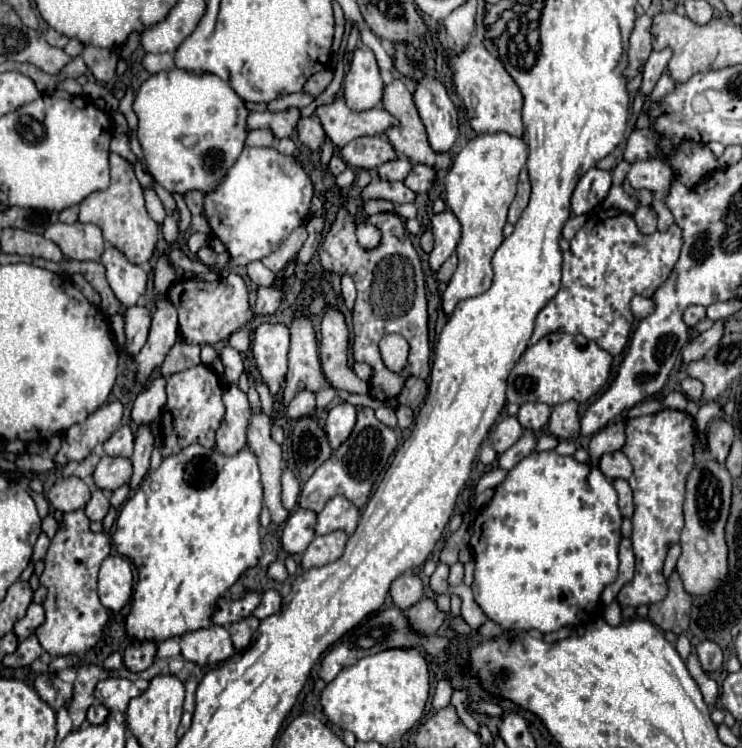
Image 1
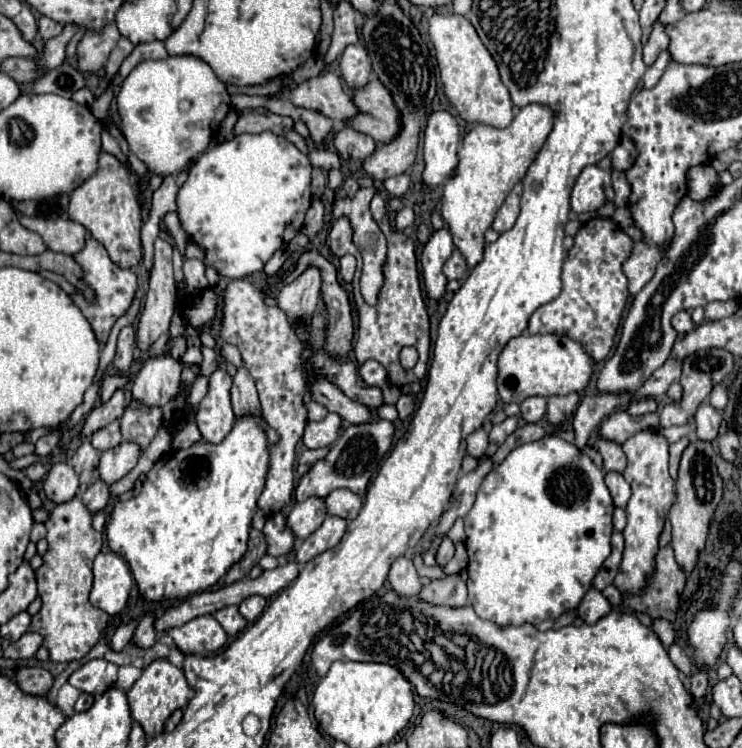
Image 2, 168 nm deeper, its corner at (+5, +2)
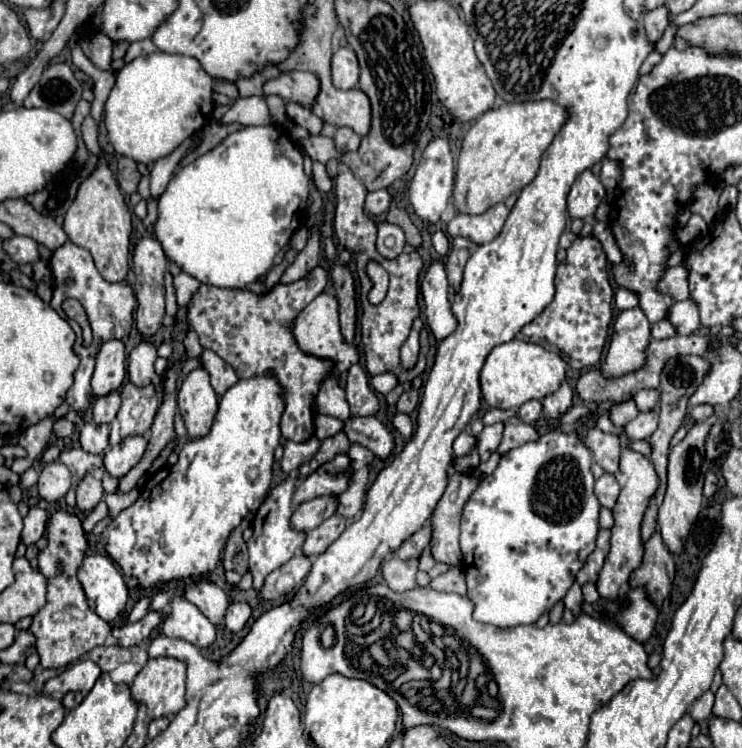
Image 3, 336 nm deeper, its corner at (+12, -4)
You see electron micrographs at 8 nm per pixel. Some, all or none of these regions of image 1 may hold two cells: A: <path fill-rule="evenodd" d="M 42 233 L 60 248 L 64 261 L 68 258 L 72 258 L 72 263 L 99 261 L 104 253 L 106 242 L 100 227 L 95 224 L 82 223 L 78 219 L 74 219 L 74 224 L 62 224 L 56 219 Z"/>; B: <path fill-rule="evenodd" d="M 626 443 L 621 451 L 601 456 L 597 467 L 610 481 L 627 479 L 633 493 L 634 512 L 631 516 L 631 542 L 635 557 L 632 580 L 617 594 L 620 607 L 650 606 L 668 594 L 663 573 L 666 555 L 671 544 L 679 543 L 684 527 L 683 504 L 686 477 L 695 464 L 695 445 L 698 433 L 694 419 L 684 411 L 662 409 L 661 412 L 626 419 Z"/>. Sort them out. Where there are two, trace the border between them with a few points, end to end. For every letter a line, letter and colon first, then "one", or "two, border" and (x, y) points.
A: one
B: two, border (620, 451), (632, 466), (632, 473), (628, 479)

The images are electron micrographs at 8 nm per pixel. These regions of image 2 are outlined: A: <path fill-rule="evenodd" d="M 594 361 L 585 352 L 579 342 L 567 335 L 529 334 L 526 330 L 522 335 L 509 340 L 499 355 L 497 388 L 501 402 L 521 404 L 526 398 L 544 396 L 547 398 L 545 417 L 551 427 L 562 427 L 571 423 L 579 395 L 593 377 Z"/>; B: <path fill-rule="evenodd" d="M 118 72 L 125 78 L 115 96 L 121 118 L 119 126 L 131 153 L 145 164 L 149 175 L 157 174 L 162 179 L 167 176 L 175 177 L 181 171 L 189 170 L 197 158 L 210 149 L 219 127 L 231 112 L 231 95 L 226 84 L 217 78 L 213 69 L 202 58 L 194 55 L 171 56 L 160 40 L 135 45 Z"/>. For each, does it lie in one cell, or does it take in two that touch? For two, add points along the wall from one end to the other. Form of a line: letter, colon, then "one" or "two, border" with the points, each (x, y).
A: two, border (578, 394), (573, 391), (562, 395), (551, 395), (547, 398)
B: two, border (169, 55), (162, 59), (141, 61), (125, 78)

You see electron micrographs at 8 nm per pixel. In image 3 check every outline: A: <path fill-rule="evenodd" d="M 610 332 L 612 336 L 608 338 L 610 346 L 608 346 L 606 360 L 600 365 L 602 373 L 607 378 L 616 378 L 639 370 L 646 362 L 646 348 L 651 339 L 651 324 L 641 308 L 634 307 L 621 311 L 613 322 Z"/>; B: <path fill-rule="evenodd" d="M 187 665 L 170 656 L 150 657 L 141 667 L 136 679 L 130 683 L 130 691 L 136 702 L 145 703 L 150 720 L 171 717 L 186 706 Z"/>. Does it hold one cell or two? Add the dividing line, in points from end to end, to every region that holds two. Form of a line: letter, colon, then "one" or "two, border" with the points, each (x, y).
A: one
B: one

